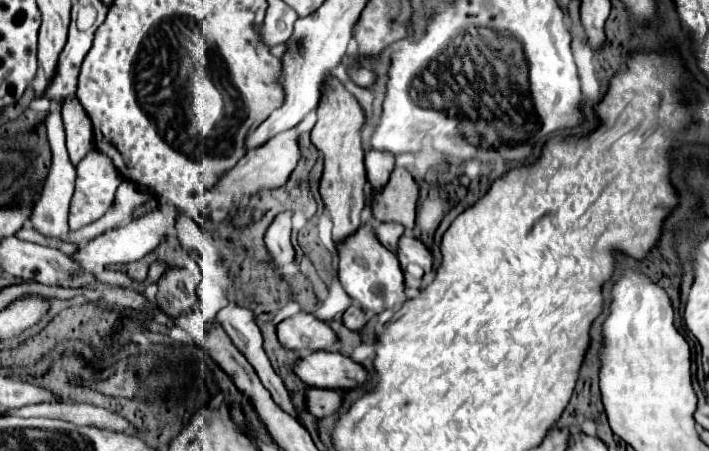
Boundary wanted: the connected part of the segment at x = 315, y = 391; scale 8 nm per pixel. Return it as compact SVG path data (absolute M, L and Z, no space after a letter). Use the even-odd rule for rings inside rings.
M306 387L304 399L306 399L308 411L314 417L328 417L328 415L332 415L342 403L342 397L340 397L338 391L318 389L318 387Z

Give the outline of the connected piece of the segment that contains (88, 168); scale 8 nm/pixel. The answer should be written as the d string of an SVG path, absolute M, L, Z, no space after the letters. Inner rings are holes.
M92 149L78 165L76 189L74 189L74 197L70 203L70 219L68 219L70 231L76 231L100 219L112 207L112 201L114 201L114 195L120 183L122 183L122 175L118 175L118 169L110 163L110 157L98 153L98 149Z

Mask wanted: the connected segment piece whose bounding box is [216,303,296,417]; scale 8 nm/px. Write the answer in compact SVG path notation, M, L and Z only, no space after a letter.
M228 303L218 315L216 321L226 329L232 343L238 347L238 351L248 359L248 363L256 369L262 385L270 391L272 399L290 415L296 417L290 395L282 383L282 379L274 373L264 349L262 349L262 335L258 325L254 323L254 313L244 307L236 307L234 303Z

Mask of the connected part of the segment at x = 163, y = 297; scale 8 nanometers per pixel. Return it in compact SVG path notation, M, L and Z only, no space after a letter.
M168 269L158 281L158 303L168 315L184 315L198 305L196 283L186 269Z

